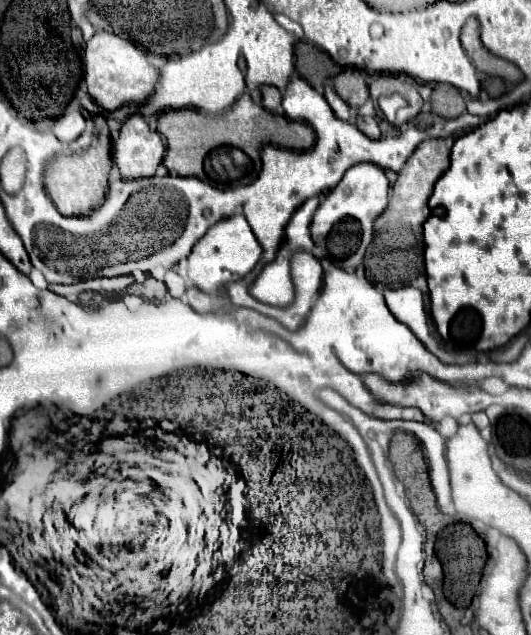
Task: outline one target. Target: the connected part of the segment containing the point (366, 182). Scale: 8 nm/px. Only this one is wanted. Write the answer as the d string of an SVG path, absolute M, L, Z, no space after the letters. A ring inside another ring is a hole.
M358 163L352 165L344 173L342 181L324 197L322 205L312 217L310 231L316 245L322 247L322 241L326 243L328 257L336 267L348 271L354 271L358 267L366 247L374 239L374 219L388 205L388 191L390 191L390 181L382 167L370 163Z

